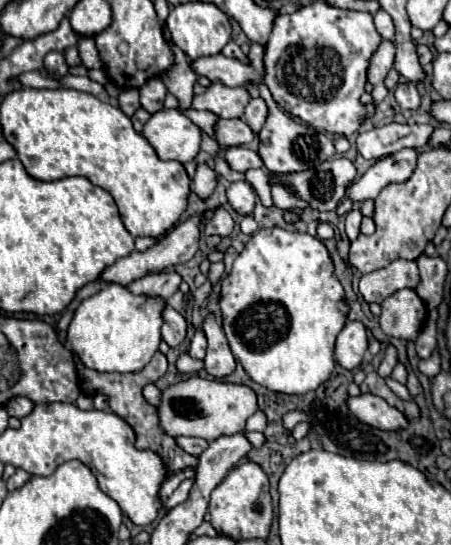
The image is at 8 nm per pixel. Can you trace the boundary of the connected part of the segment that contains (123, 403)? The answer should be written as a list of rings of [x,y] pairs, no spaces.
[[[157,351],[157,353],[153,355],[153,359],[145,365],[145,369],[139,371],[139,373],[135,373],[135,375],[99,373],[99,371],[93,371],[93,369],[85,367],[85,365],[77,359],[77,355],[73,355],[73,359],[75,359],[75,365],[77,365],[77,373],[79,373],[81,393],[85,393],[85,395],[93,395],[93,393],[103,393],[103,395],[107,395],[109,405],[111,405],[111,411],[113,411],[115,415],[119,415],[121,419],[125,419],[125,421],[131,425],[131,429],[135,431],[135,435],[137,435],[135,447],[137,447],[137,449],[149,449],[149,451],[157,453],[157,455],[161,457],[163,465],[165,465],[167,477],[171,477],[173,473],[183,471],[183,469],[187,469],[187,467],[193,467],[193,469],[197,467],[197,457],[185,453],[185,451],[175,443],[173,437],[165,435],[165,431],[159,427],[157,409],[155,409],[153,405],[149,405],[149,403],[145,401],[143,393],[141,393],[147,383],[155,383],[155,381],[167,371],[167,359],[165,359],[163,353]]]

